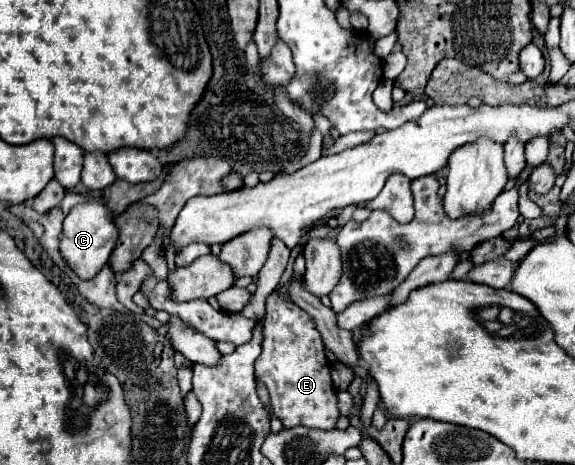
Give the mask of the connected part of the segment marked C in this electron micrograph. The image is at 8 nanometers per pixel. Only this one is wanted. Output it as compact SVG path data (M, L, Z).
M85 201L83 205L71 209L71 213L65 217L59 251L65 263L73 269L73 273L79 279L87 281L93 279L103 265L107 265L115 243L117 243L117 227L109 217L109 211L103 207L103 201Z

